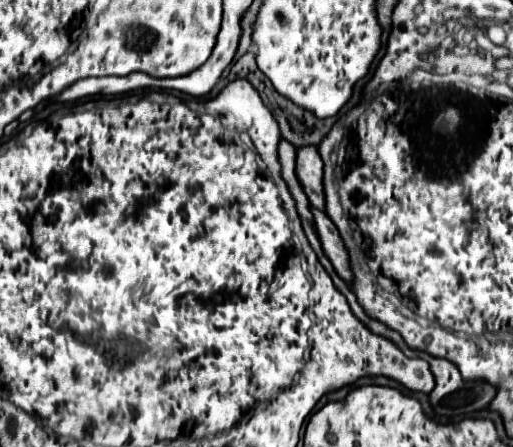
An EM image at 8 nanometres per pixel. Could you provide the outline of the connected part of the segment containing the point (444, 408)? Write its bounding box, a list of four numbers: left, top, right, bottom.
[429,354,497,416]

